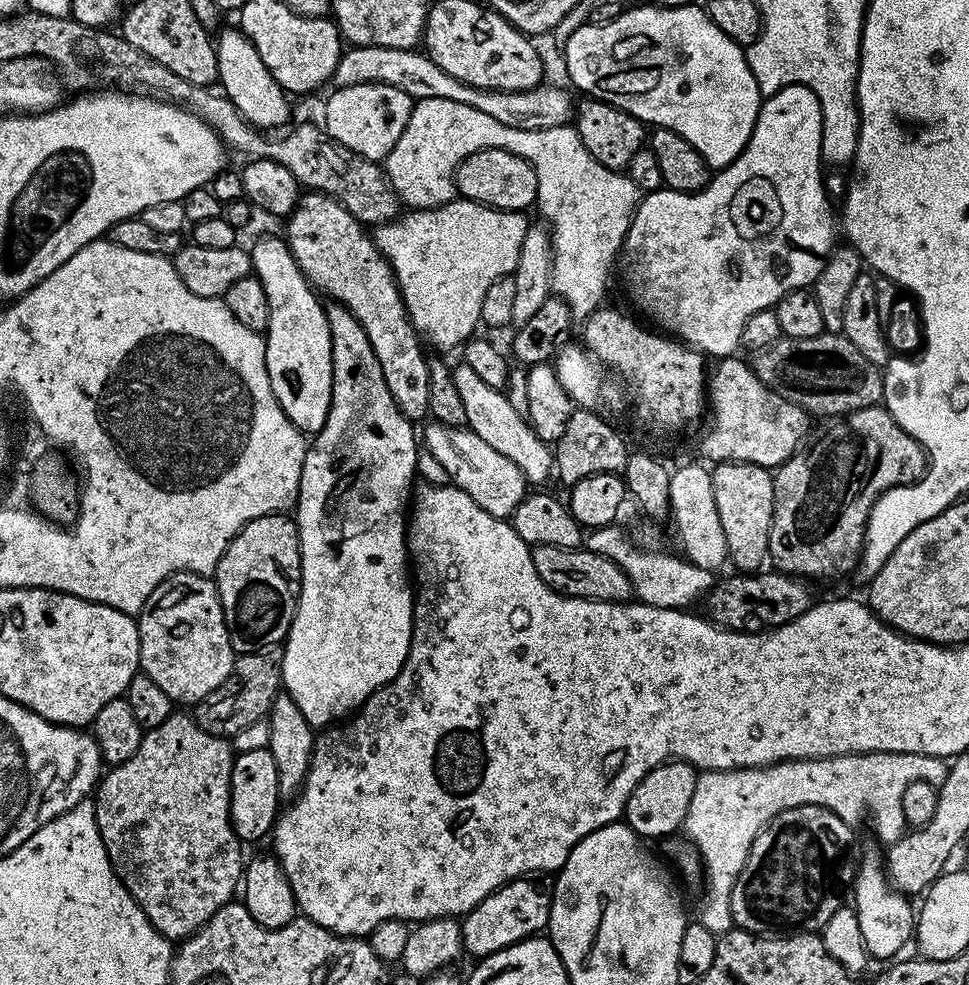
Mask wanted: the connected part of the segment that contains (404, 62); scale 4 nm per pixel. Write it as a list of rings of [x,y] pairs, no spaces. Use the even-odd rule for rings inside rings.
[[[348,46],[340,53],[340,61],[334,70],[331,83],[336,88],[359,84],[385,84],[402,90],[413,101],[426,98],[450,98],[450,102],[466,102],[482,114],[522,130],[542,130],[559,124],[568,124],[574,116],[574,103],[560,88],[541,86],[525,92],[491,92],[488,88],[475,88],[442,70],[428,55],[409,48],[386,48],[384,46]]]

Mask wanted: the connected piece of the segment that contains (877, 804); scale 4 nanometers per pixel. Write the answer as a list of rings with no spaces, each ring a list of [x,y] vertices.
[[[855,752],[854,754],[846,754],[845,756],[831,756],[830,758],[822,758],[821,760],[784,760],[781,764],[768,764],[765,768],[731,768],[725,772],[705,772],[701,771],[696,777],[696,785],[694,786],[694,798],[690,798],[690,810],[684,819],[683,831],[686,833],[687,839],[692,841],[692,845],[698,850],[700,860],[704,864],[704,880],[708,884],[708,893],[704,896],[704,905],[700,908],[699,923],[706,926],[706,930],[717,934],[732,931],[734,925],[732,922],[732,911],[730,910],[730,894],[734,890],[734,882],[738,878],[738,874],[742,874],[742,866],[746,866],[746,858],[750,854],[750,846],[754,846],[754,838],[758,838],[758,834],[766,827],[769,822],[778,814],[782,814],[786,810],[790,810],[794,806],[822,806],[826,810],[830,810],[834,814],[838,814],[838,818],[842,818],[842,822],[858,826],[864,818],[864,808],[872,811],[872,816],[876,819],[876,836],[881,840],[884,846],[898,842],[906,834],[906,825],[904,815],[902,814],[902,790],[906,790],[906,786],[910,786],[910,782],[930,782],[930,786],[940,789],[946,782],[950,764],[945,757],[927,756],[926,754],[906,754],[905,752]]]

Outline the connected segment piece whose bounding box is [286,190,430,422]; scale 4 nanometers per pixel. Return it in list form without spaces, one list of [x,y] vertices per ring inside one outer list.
[[[311,190],[301,195],[286,224],[288,249],[308,283],[325,297],[332,296],[328,298],[344,305],[362,322],[362,330],[366,330],[366,338],[370,338],[370,346],[374,346],[374,354],[378,354],[386,386],[398,410],[410,421],[423,421],[429,415],[430,360],[420,349],[421,337],[408,316],[396,276],[388,259],[376,248],[375,239],[364,233],[367,232],[365,225],[354,219],[337,200]]]

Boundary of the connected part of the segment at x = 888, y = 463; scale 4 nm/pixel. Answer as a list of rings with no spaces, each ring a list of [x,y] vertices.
[[[883,406],[863,408],[857,412],[849,412],[847,416],[833,419],[829,424],[832,425],[813,444],[805,443],[803,446],[797,448],[796,453],[786,463],[775,469],[774,472],[774,514],[772,515],[772,525],[770,526],[768,556],[771,563],[772,560],[776,563],[773,565],[779,571],[786,572],[788,575],[797,578],[807,578],[809,581],[828,580],[831,576],[840,576],[843,572],[850,571],[851,568],[853,571],[860,559],[860,551],[864,548],[866,522],[876,499],[891,488],[896,488],[899,484],[916,483],[917,480],[920,480],[924,476],[926,471],[926,453],[924,447],[914,438],[910,438],[910,434],[906,434],[906,430],[902,430],[902,426],[898,426],[898,422],[894,422],[894,418],[888,413],[887,408]]]

